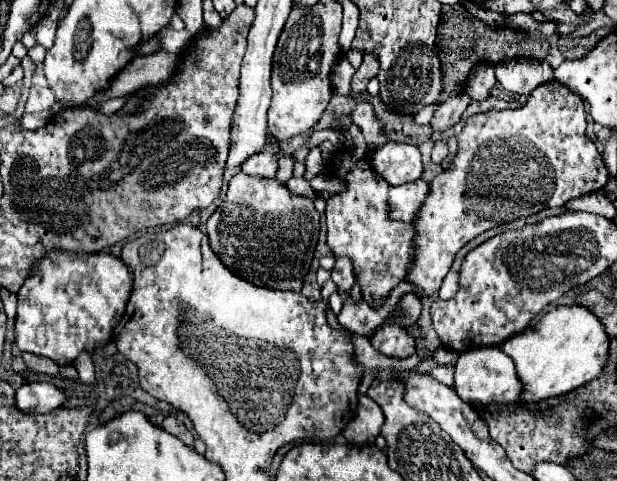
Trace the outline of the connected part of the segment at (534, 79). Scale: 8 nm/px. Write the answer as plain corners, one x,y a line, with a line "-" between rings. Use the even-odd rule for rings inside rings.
511,59
507,63
497,63
495,75
507,91
529,95
535,87
553,79
553,67
539,59

